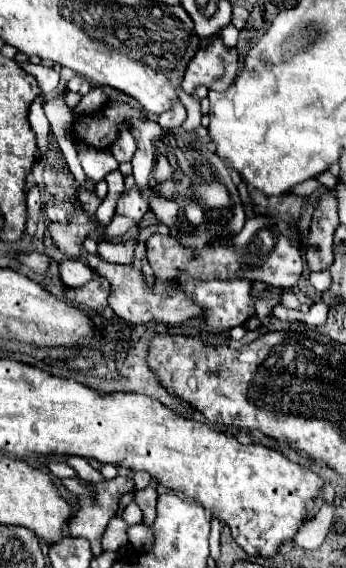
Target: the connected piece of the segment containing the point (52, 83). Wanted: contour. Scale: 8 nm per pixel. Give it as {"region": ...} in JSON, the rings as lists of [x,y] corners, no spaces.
{"region":[[[27,64],[27,72],[37,78],[41,94],[51,94],[57,90],[61,78],[59,78],[59,72],[55,72],[53,68],[45,68],[41,64]]]}

